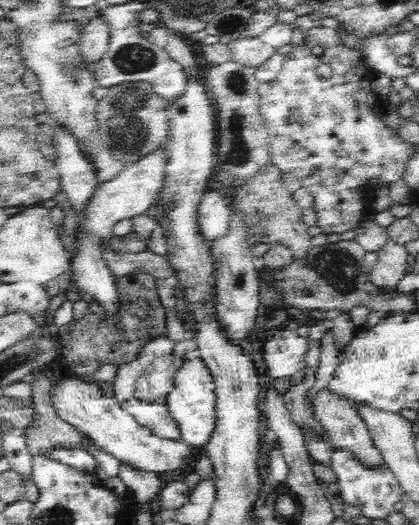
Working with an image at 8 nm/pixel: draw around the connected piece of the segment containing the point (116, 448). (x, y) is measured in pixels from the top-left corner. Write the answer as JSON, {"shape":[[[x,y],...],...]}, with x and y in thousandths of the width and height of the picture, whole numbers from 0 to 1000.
{"shape":[[[148,720],[124,735],[119,747],[122,773],[131,789],[150,804],[169,811],[215,838],[239,855],[274,869],[289,882],[346,899],[396,903],[420,895],[439,895],[458,876],[473,872],[465,855],[427,840],[396,838],[368,829],[325,804],[315,789],[308,789],[277,758],[255,758],[246,749],[239,730],[217,722]]]}

